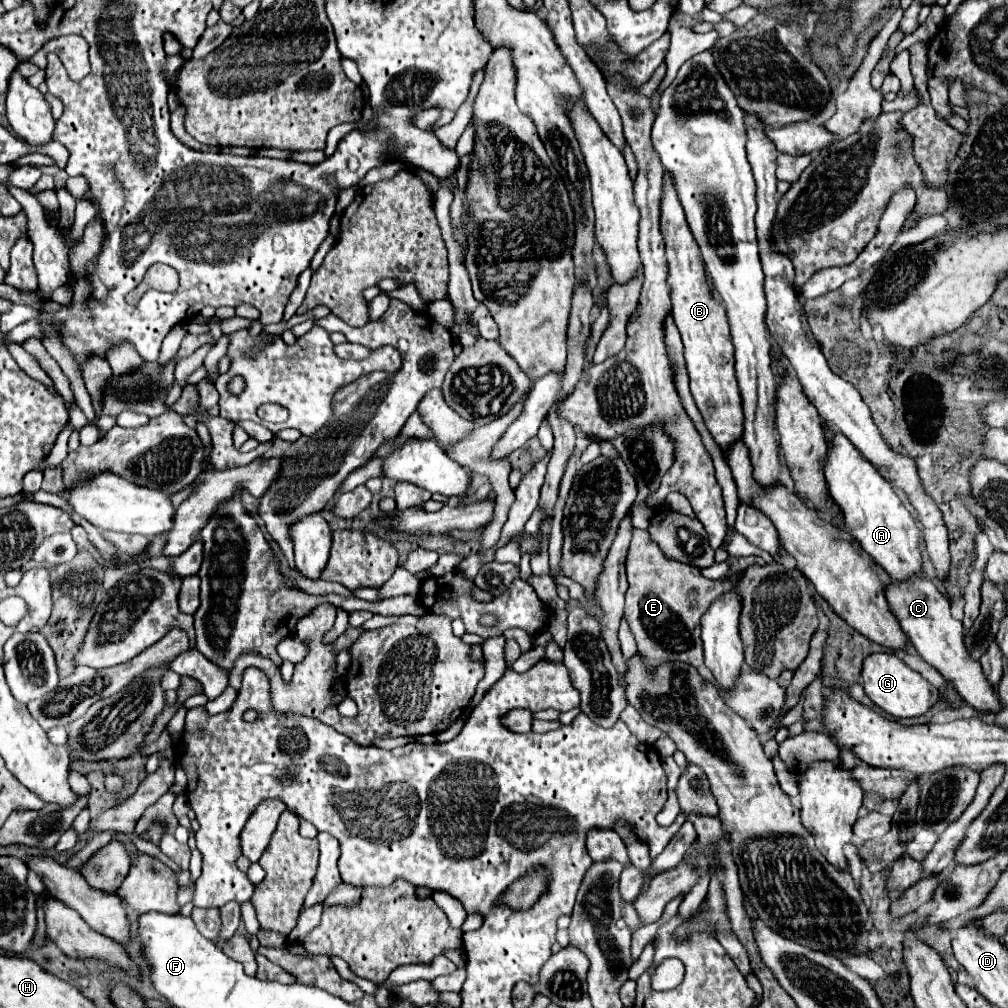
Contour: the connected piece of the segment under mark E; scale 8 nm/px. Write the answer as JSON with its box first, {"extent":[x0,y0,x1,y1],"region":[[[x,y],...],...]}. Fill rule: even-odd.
{"extent":[624,530,734,682],"region":[[[634,530],[632,544],[626,558],[628,572],[628,592],[626,592],[626,608],[624,616],[630,624],[632,634],[638,642],[638,652],[646,658],[648,668],[658,666],[664,660],[682,660],[692,662],[692,666],[700,672],[702,678],[714,682],[710,670],[704,664],[702,654],[702,638],[700,638],[700,618],[710,608],[712,600],[728,594],[734,586],[730,578],[710,580],[702,576],[700,568],[692,568],[688,564],[680,564],[676,560],[668,560],[658,548],[652,544],[648,530]],[[690,588],[698,590],[696,606],[688,606],[686,594]]]}

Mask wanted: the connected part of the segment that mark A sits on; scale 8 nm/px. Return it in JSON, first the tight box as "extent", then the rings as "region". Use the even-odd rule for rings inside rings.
{"extent":[822,432,922,580],"region":[[[836,432],[826,440],[822,466],[830,496],[842,508],[846,528],[864,552],[868,552],[894,580],[904,580],[904,576],[920,572],[922,556],[918,550],[918,528],[912,514],[892,488],[892,482],[886,480],[870,460],[864,460],[860,450],[852,446],[842,432]]]}

